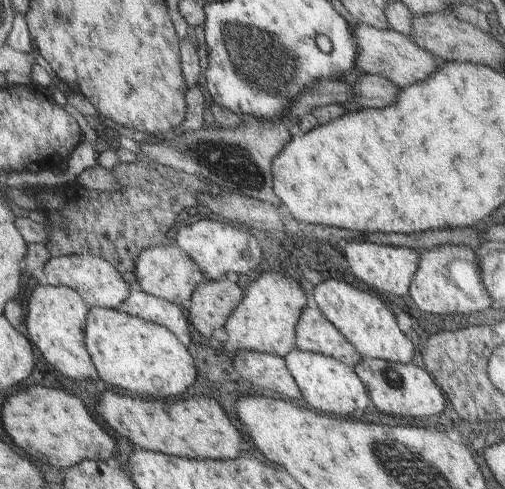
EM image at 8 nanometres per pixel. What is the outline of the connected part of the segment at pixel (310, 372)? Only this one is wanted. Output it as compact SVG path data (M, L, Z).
M298 347L285 359L292 376L295 376L299 384L304 402L315 411L324 412L327 415L350 416L354 410L366 410L366 406L370 406L364 385L352 367L345 365L343 361L320 353L303 351Z

